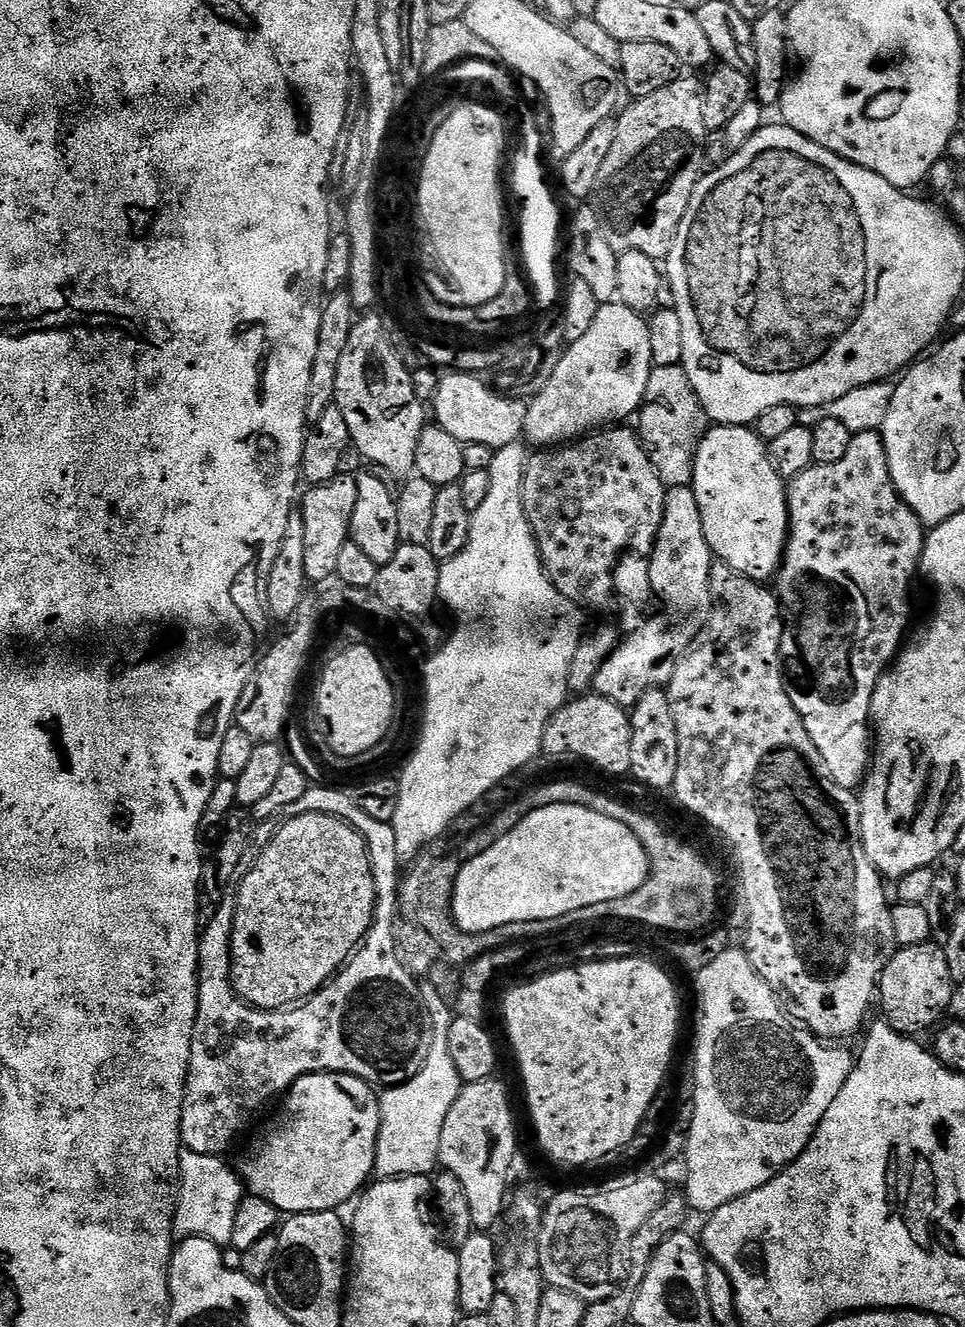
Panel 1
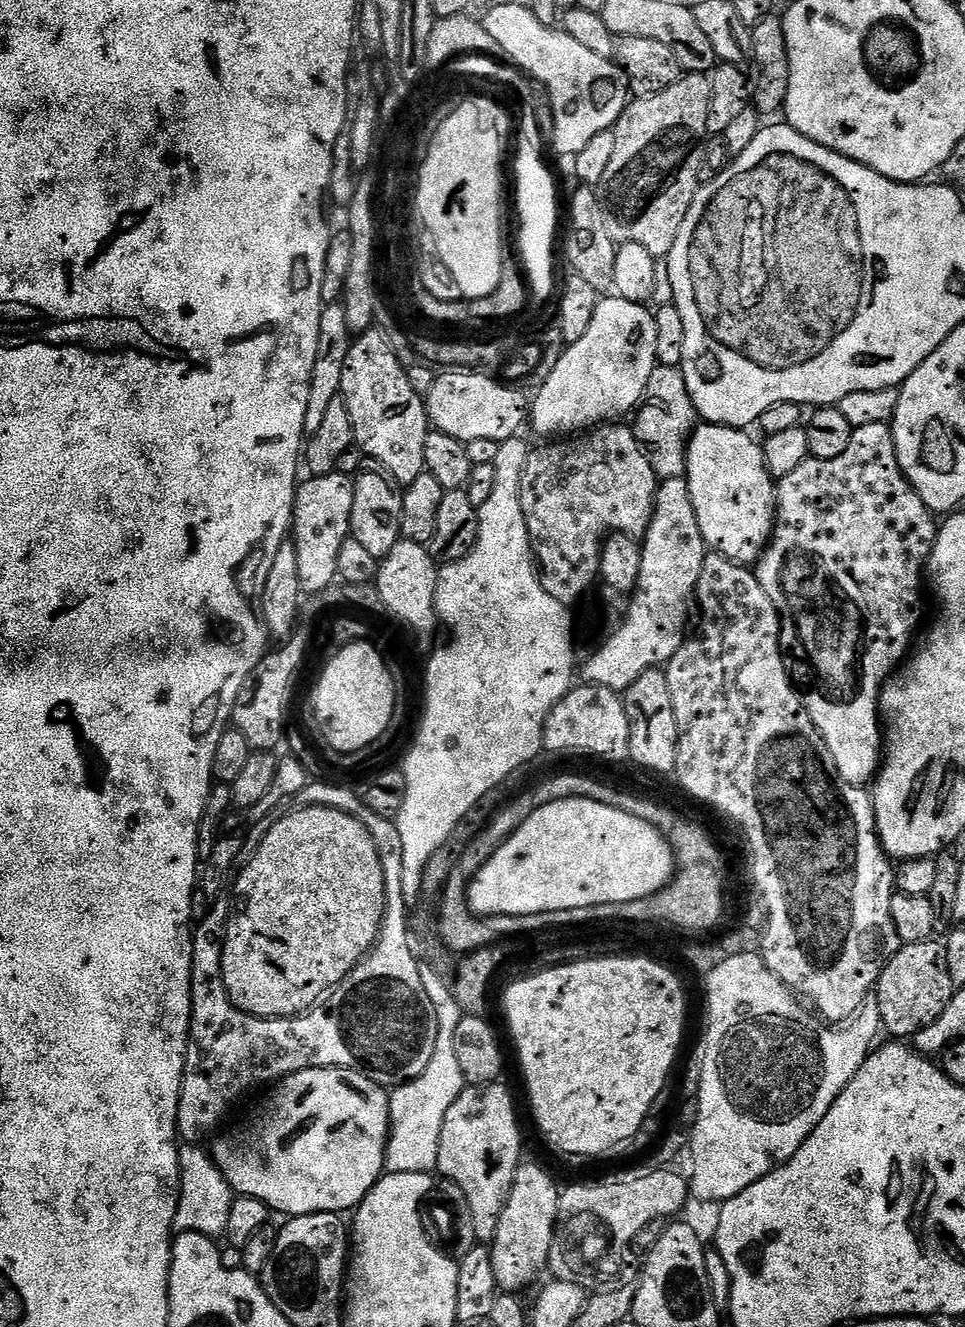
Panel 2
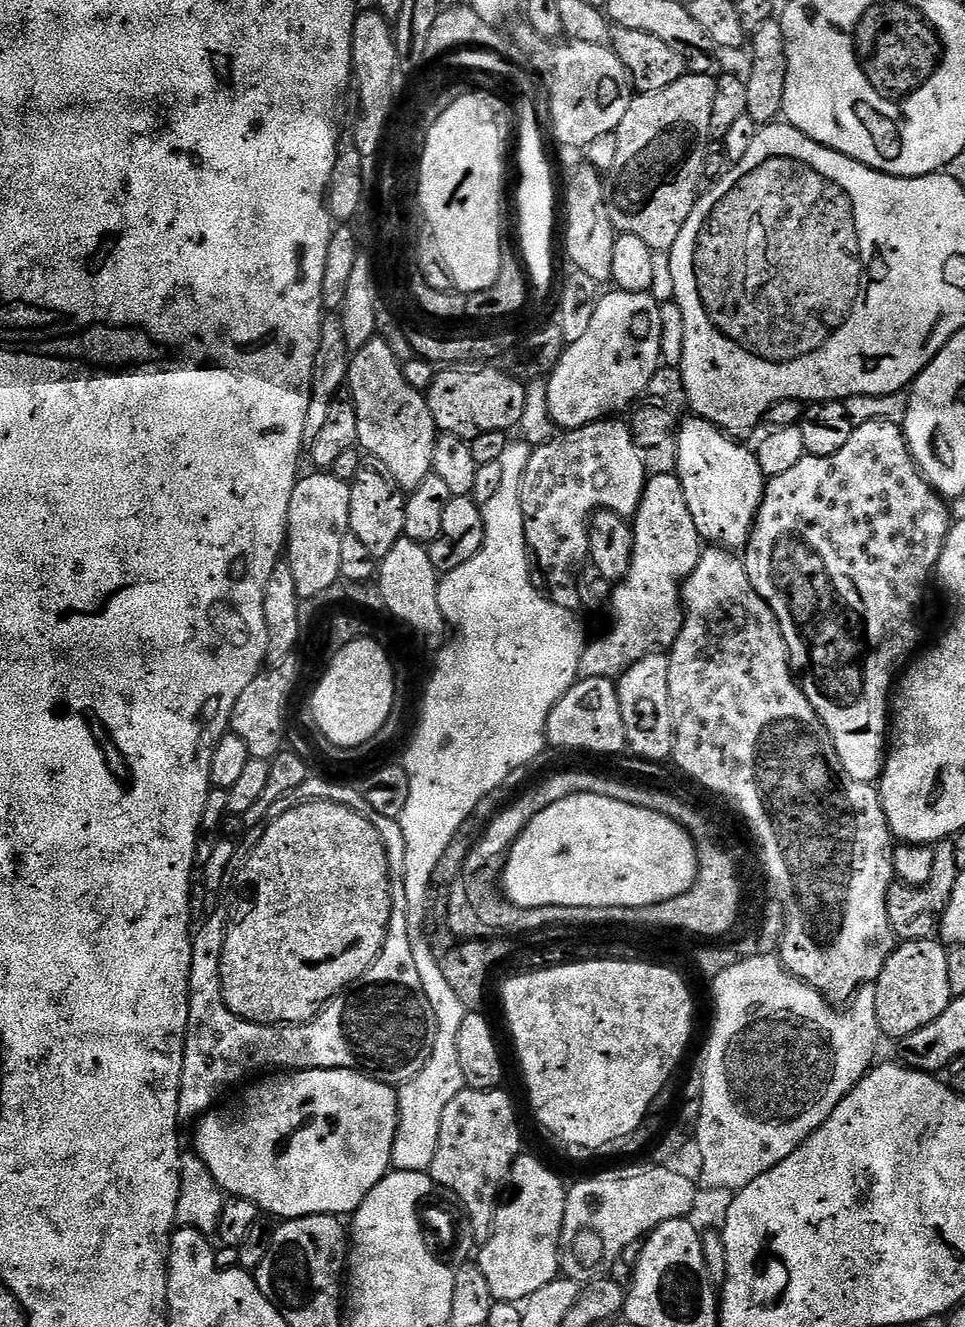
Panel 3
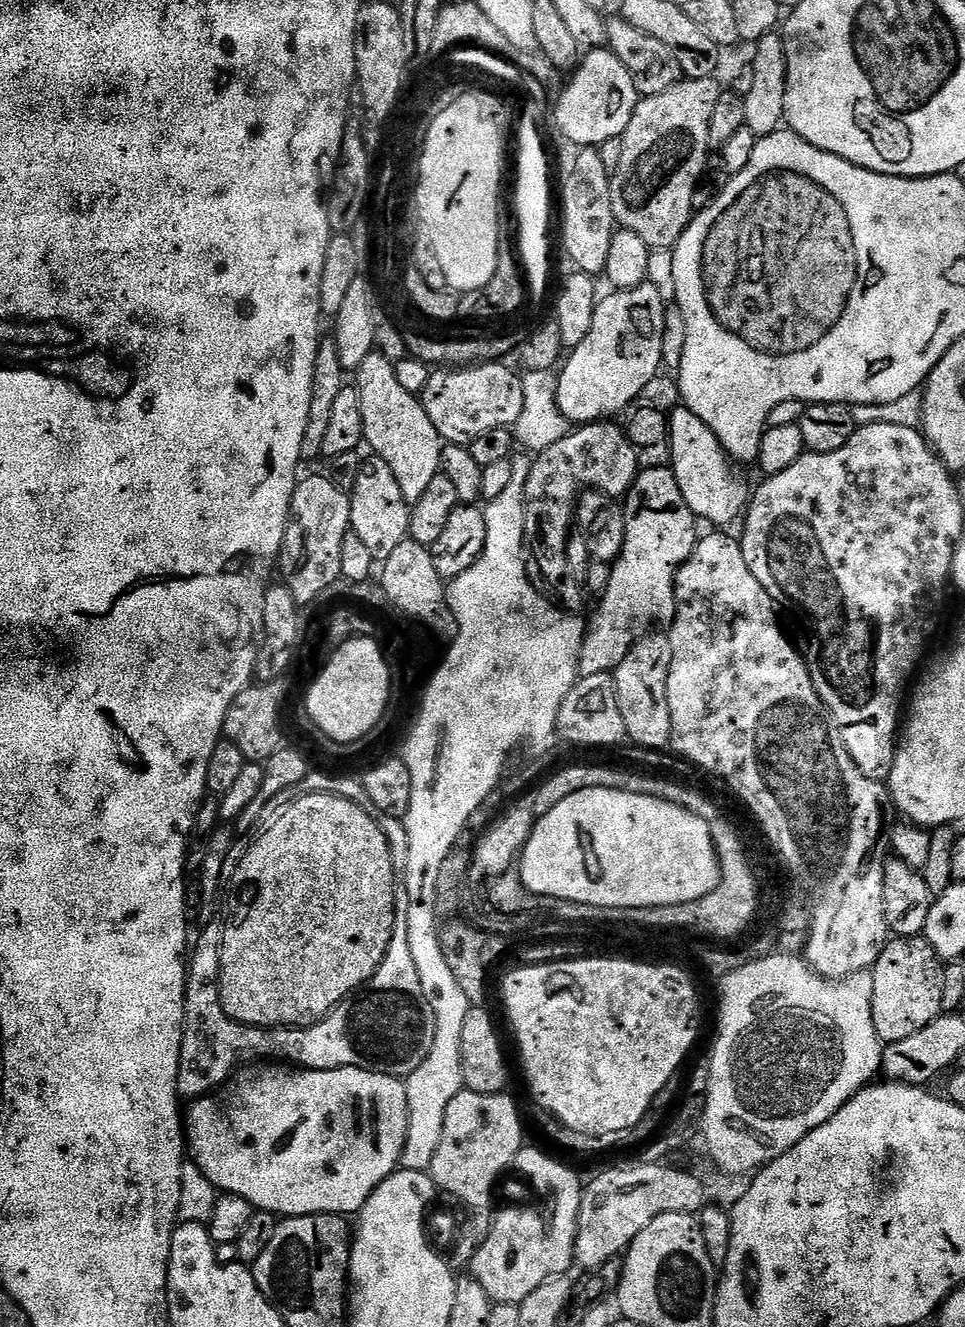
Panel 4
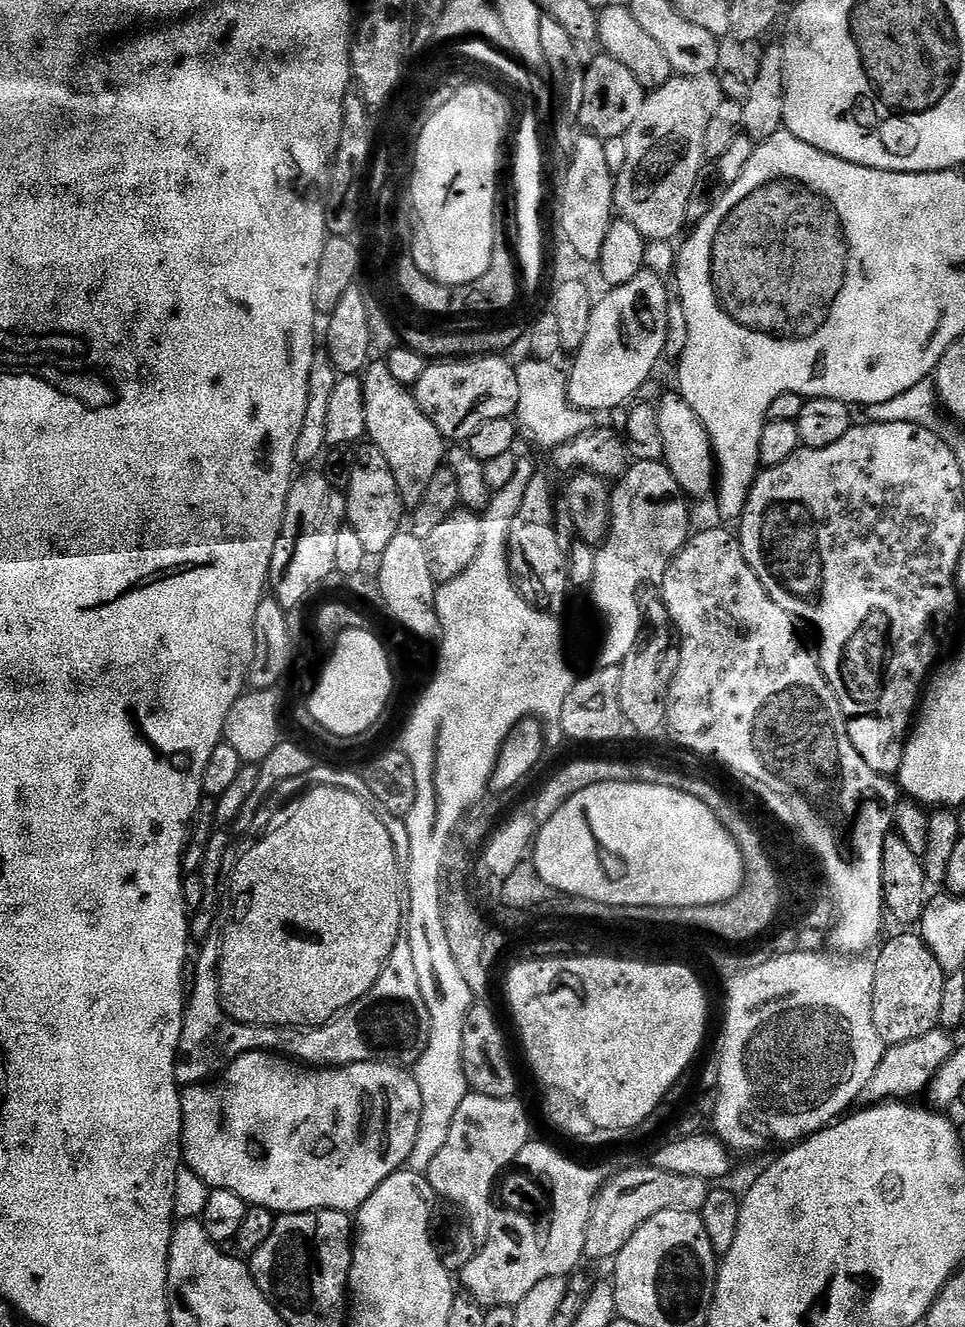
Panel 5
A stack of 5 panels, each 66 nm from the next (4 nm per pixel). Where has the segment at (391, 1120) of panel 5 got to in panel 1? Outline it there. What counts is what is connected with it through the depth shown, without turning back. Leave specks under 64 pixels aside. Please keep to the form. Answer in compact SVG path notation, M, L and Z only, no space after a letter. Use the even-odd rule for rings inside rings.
M311 1072L292 1083L282 1103L284 1109L265 1134L264 1145L242 1167L245 1189L253 1196L266 1198L266 1202L273 1204L281 1214L343 1209L343 1204L369 1183L368 1175L371 1177L376 1167L376 1143L380 1133L377 1089L362 1078L345 1072Z

